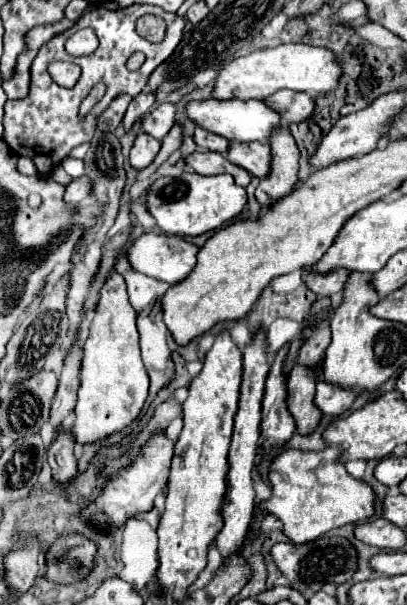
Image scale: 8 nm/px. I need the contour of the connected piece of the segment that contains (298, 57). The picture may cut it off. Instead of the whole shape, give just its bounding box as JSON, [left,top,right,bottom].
[211,44,341,100]

